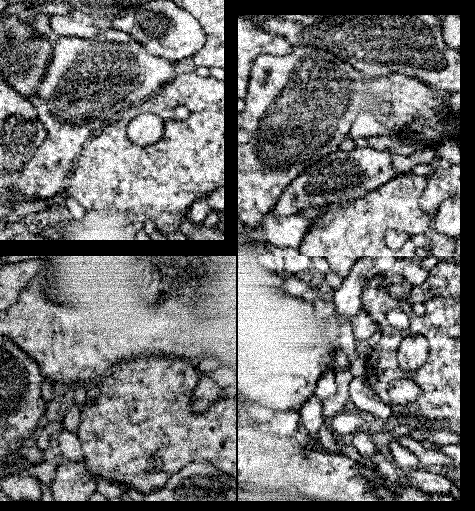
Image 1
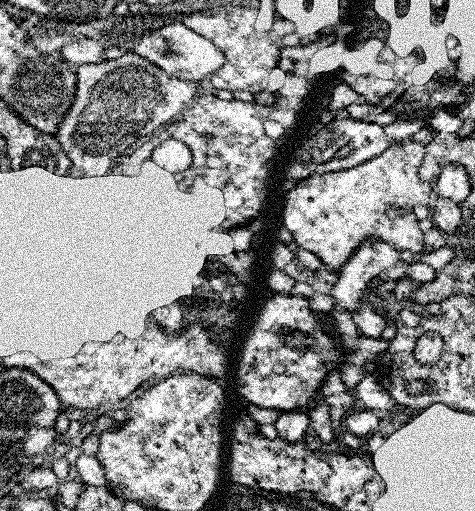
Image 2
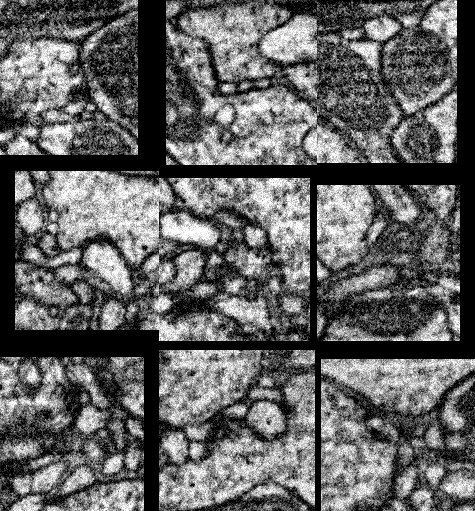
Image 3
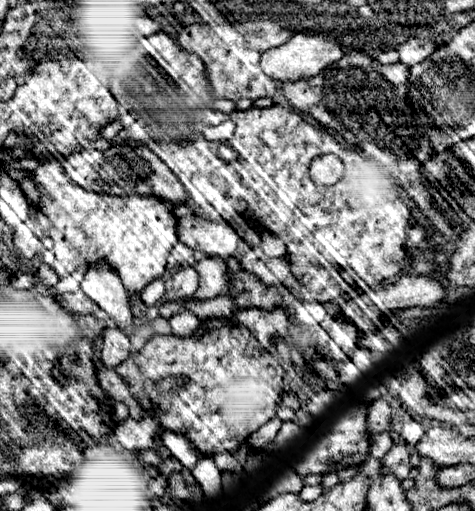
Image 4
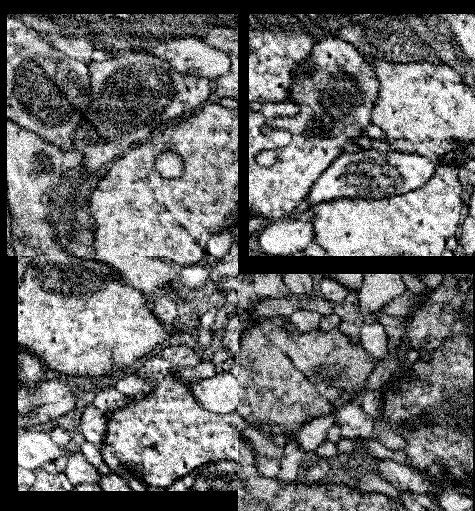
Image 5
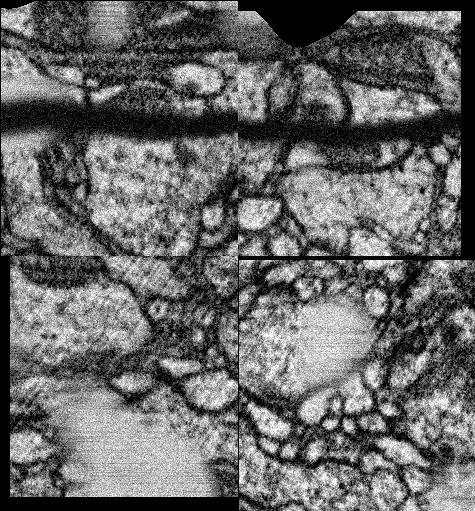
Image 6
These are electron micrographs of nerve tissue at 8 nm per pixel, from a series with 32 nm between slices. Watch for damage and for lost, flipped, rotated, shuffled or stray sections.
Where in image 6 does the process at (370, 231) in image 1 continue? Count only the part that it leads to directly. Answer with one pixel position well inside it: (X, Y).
(328, 205)

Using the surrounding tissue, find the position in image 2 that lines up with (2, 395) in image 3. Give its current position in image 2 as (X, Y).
(459, 365)

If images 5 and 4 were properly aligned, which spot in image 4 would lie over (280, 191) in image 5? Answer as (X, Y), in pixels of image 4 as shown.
(212, 187)

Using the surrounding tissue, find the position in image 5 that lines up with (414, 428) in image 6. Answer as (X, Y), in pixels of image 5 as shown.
(410, 453)

